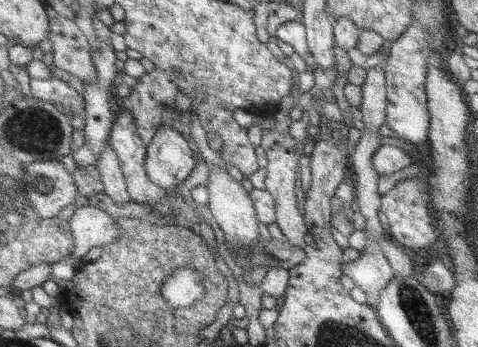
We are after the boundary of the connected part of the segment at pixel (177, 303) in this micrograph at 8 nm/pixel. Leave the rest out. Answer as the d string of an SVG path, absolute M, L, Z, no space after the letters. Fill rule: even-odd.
M178 268L164 280L164 300L168 307L186 309L194 302L199 302L207 294L207 285L200 272L192 272L190 268Z

